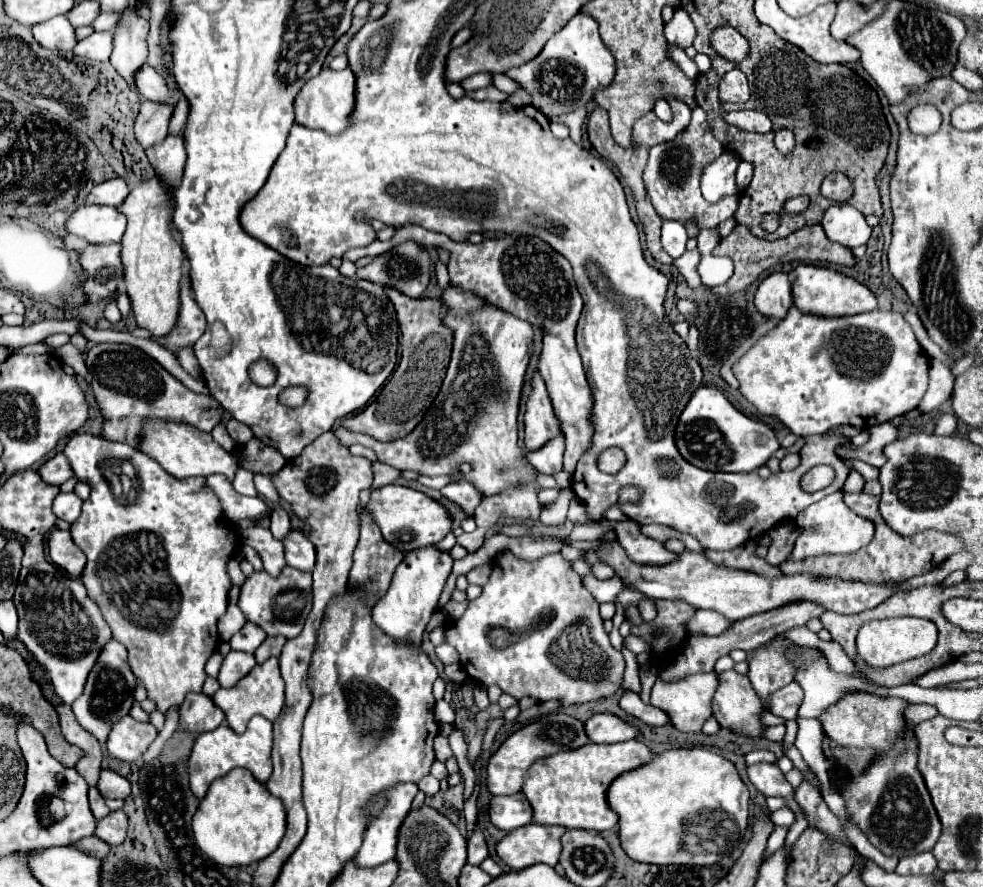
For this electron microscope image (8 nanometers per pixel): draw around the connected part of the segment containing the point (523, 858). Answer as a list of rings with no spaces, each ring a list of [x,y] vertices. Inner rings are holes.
[[[528,824],[518,830],[512,830],[498,844],[498,856],[512,868],[524,870],[534,864],[556,866],[562,852],[562,826],[540,826]]]

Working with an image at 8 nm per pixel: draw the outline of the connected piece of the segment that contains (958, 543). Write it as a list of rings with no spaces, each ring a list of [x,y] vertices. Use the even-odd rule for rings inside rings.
[[[856,492],[856,494],[844,494],[844,502],[846,502],[848,508],[868,508],[868,512],[864,512],[864,514],[868,514],[868,518],[876,524],[874,540],[868,546],[864,546],[864,548],[860,548],[860,550],[856,550],[848,556],[814,556],[814,558],[804,558],[804,560],[784,560],[784,562],[778,564],[778,568],[784,574],[830,572],[830,576],[845,580],[872,580],[872,582],[904,580],[904,578],[920,576],[920,574],[926,574],[926,572],[938,568],[942,564],[942,560],[946,560],[948,554],[960,552],[964,548],[964,542],[956,534],[946,534],[946,532],[938,532],[938,530],[924,530],[924,532],[914,534],[910,538],[900,536],[880,516],[880,512],[878,512],[880,496]]]

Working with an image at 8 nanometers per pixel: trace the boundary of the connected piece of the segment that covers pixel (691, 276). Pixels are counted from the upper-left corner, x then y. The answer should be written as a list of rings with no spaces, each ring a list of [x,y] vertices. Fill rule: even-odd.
[[[698,248],[686,252],[682,258],[678,258],[678,260],[674,262],[676,268],[680,270],[680,274],[686,278],[686,282],[688,282],[690,288],[698,288],[698,286],[700,286],[700,276],[698,276],[698,272],[696,272],[698,262],[700,262],[700,252],[698,252]]]

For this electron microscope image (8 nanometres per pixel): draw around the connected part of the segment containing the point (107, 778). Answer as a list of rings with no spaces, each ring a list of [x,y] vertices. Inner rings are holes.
[[[102,770],[100,780],[98,780],[98,790],[104,798],[120,798],[126,800],[132,792],[132,786],[126,778],[122,778],[120,774],[112,772],[112,770]]]

